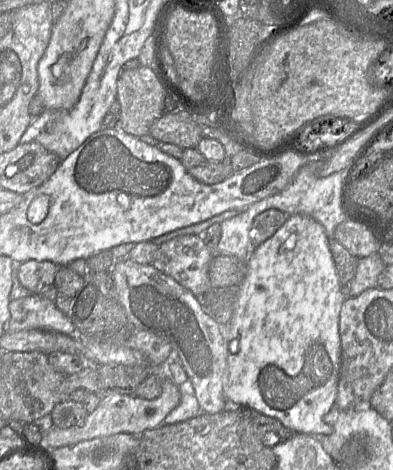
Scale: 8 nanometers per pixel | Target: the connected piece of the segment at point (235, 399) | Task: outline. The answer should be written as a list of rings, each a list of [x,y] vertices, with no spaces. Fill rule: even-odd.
[[[304,214],[288,216],[286,222],[273,236],[265,240],[251,253],[246,263],[246,274],[237,287],[237,297],[233,314],[229,321],[227,341],[227,380],[224,394],[230,404],[250,407],[269,417],[278,419],[284,426],[296,433],[309,435],[330,435],[333,427],[325,423],[324,416],[335,404],[341,367],[341,340],[339,335],[339,317],[341,307],[346,299],[344,287],[335,267],[330,251],[330,241],[323,226]]]

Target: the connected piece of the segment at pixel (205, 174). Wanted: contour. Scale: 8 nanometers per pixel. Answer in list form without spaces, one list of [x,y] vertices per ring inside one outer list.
[[[196,148],[184,149],[180,161],[189,175],[207,185],[220,183],[234,172],[231,157],[226,156],[223,161],[214,162],[204,157]]]

